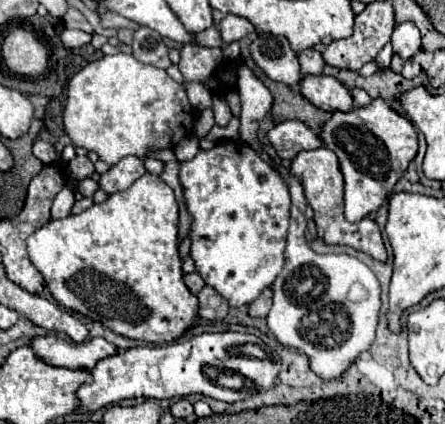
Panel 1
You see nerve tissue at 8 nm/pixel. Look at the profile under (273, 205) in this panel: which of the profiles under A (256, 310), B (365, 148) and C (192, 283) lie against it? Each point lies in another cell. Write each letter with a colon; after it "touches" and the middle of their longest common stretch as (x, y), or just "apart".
A: touches (258, 296)
B: apart
C: touches (201, 277)

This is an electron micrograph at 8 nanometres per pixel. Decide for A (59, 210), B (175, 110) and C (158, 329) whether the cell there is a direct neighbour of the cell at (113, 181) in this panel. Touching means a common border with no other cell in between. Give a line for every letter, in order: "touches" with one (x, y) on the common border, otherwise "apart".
A: apart
B: touches (125, 157)
C: touches (131, 184)

